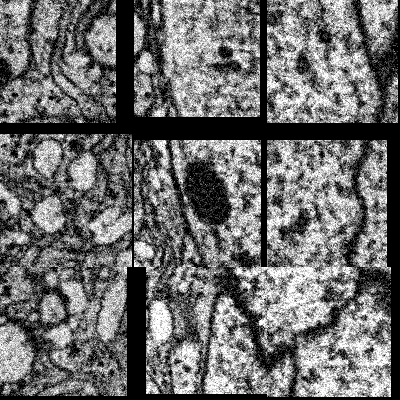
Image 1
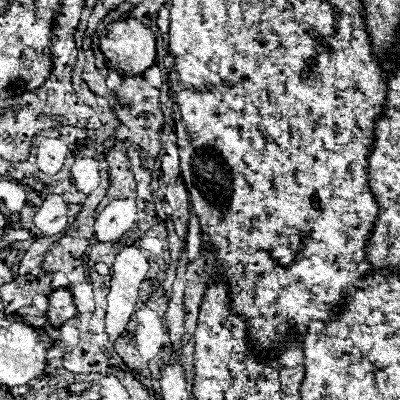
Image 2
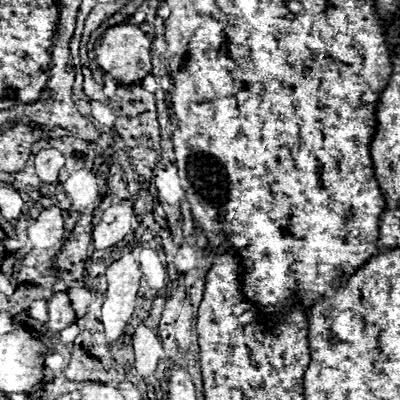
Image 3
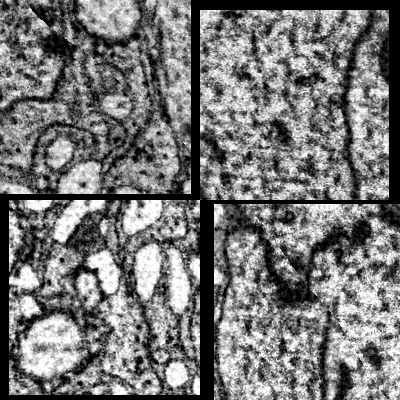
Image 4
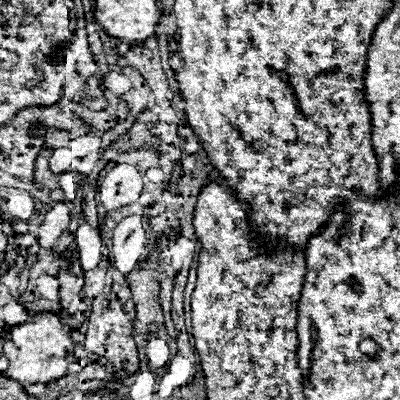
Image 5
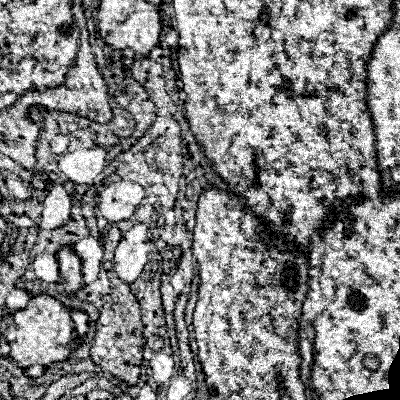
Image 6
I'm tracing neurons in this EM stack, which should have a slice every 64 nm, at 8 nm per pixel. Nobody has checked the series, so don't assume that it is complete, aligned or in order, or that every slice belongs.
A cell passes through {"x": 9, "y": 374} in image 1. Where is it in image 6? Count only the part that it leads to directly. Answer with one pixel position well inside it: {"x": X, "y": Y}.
{"x": 39, "y": 335}

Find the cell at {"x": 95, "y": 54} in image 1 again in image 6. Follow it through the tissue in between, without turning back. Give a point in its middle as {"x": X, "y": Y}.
{"x": 126, "y": 21}

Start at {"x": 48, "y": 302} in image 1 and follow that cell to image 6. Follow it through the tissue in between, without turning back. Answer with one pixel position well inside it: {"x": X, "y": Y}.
{"x": 70, "y": 265}

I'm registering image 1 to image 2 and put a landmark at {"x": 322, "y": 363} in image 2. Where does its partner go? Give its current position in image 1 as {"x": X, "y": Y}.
{"x": 313, "y": 359}

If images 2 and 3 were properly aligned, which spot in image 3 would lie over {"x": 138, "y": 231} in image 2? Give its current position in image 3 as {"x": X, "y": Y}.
{"x": 134, "y": 242}

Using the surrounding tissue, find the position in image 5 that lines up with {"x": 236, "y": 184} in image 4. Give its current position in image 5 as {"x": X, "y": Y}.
{"x": 257, "y": 173}

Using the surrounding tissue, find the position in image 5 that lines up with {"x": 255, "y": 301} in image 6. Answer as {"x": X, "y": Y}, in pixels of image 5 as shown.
{"x": 253, "y": 286}

